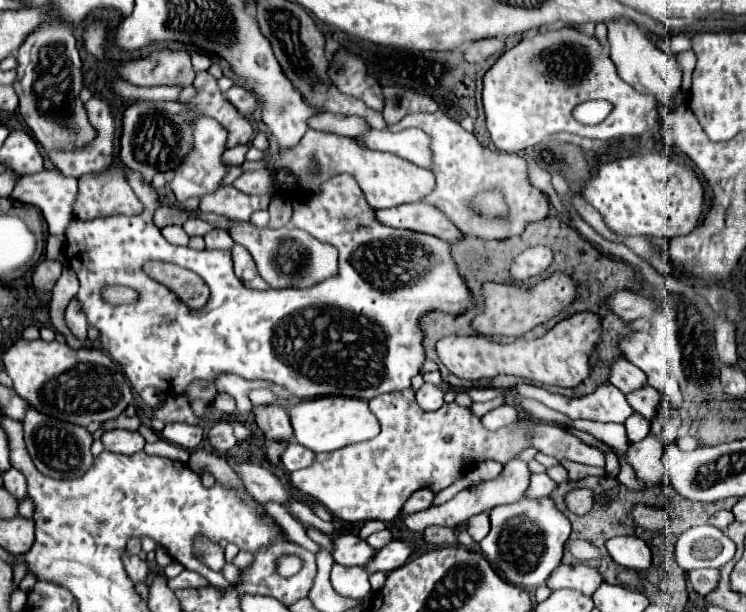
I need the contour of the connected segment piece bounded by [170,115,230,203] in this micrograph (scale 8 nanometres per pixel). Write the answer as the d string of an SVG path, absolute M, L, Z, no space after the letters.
M192 115L190 119L192 123L192 137L194 137L194 149L188 153L188 159L184 159L184 163L180 163L180 167L174 169L174 179L170 181L170 187L176 195L176 199L180 203L184 203L190 197L204 197L214 193L222 179L228 173L228 165L222 161L222 153L226 151L226 131L224 127L220 127L220 123L216 123L216 119L212 117L204 117L204 115Z

